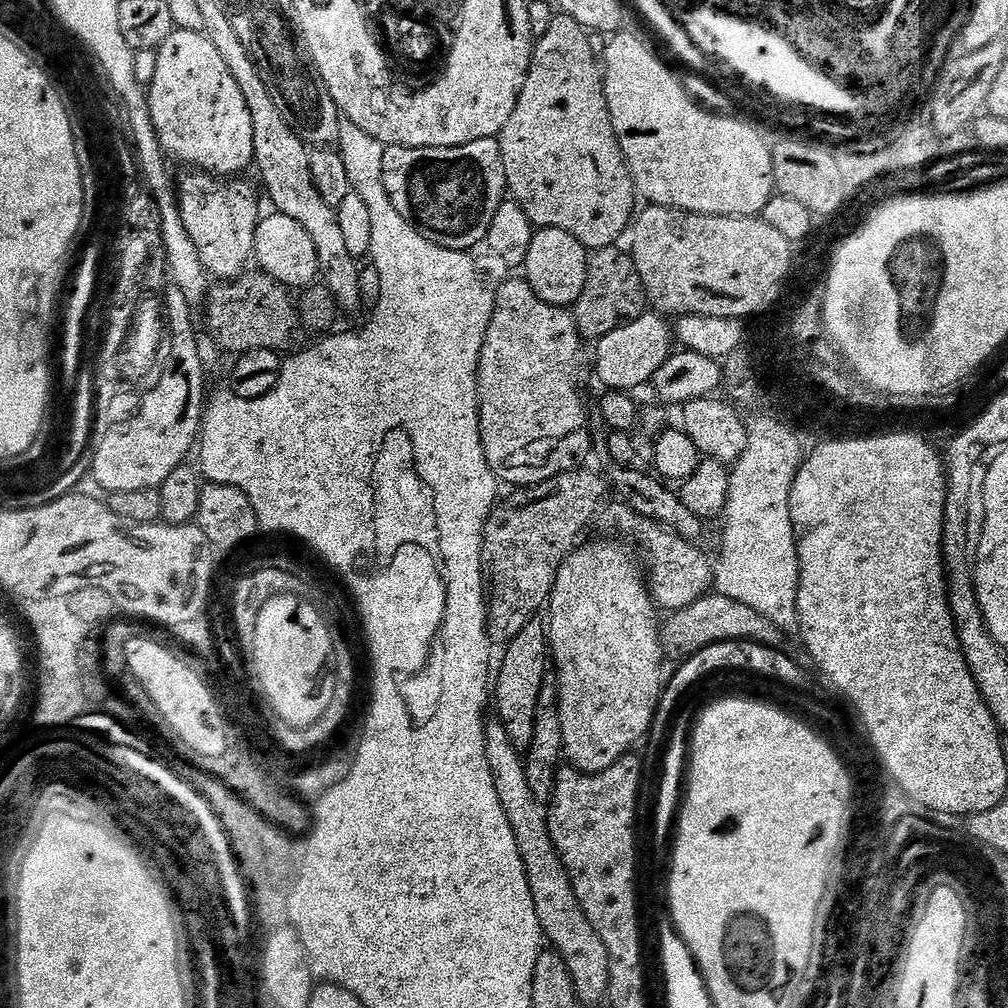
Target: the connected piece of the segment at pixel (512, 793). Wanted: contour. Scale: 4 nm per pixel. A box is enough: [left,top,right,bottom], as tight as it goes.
[485,722,610,1005]

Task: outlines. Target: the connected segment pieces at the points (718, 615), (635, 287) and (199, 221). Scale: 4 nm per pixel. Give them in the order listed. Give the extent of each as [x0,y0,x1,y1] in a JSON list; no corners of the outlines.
[[660,594,778,662],[574,246,645,342],[178,170,256,282]]

